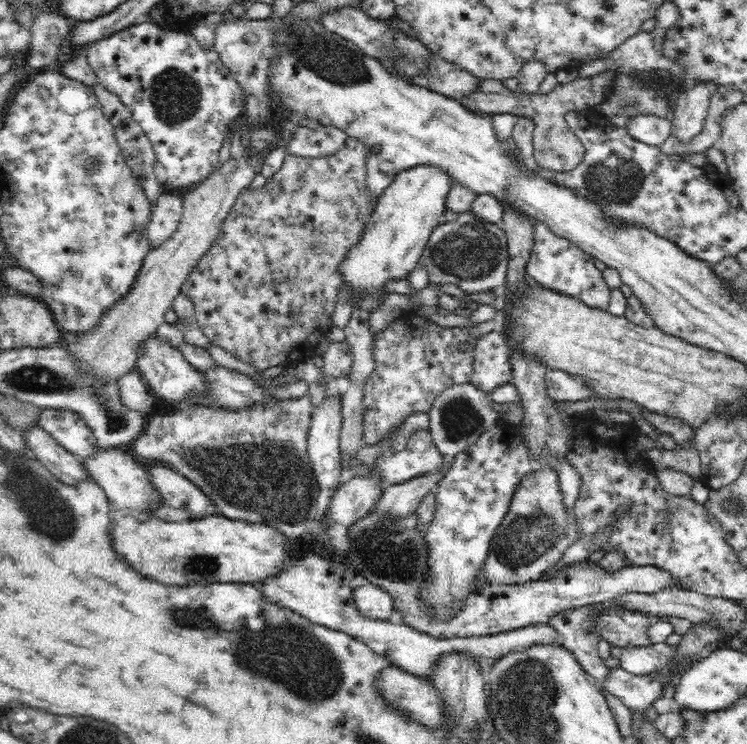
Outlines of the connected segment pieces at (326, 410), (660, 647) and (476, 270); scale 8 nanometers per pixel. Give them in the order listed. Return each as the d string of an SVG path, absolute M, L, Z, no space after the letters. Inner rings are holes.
M339 391L314 405L307 438L307 451L322 489L338 484L339 438L343 425L343 402Z
M665 643L622 647L619 657L621 669L634 675L646 675L663 670L667 666L672 650L674 648Z
M462 210L454 221L439 224L431 234L424 249L422 263L425 264L429 275L429 284L443 283L457 284L465 293L475 293L493 290L496 286L507 284L507 269L509 268L509 254L504 231L493 222L484 220L477 212Z

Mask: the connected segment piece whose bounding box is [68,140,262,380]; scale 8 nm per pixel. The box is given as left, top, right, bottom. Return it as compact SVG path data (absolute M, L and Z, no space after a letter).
M251 140L250 146L243 148L240 155L231 154L230 159L226 160L226 163L223 164L220 170L212 173L205 182L202 182L195 190L192 190L183 198L182 216L178 228L166 242L153 247L147 254L144 266L142 266L142 270L140 270L140 274L138 274L134 288L129 296L123 298L123 301L120 301L119 305L116 305L111 310L111 313L108 313L103 318L103 323L95 331L92 331L85 337L77 338L75 343L68 346L72 354L75 354L83 362L87 362L102 378L106 380L108 378L119 378L133 370L136 365L134 348L144 338L154 334L156 328L165 321L165 314L168 312L170 305L173 304L173 300L178 296L178 292L182 289L184 280L200 263L200 260L206 256L205 254L211 249L211 246L219 239L223 229L222 225L232 207L236 204L240 194L243 194L244 190L250 188L254 176L258 174L254 163L262 161L259 159L258 152L259 150L254 147L254 142Z

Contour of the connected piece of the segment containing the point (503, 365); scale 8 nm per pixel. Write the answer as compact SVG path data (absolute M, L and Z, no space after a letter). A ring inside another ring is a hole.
M495 328L476 339L472 349L472 376L470 382L489 392L513 380L513 369L508 363L508 346L504 334Z

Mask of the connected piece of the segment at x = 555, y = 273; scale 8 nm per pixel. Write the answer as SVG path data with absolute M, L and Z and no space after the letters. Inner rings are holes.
M536 218L533 224L532 248L526 262L526 277L560 292L581 298L586 304L608 308L612 289L608 287L603 272L596 268L594 254L572 242L562 234L556 234L543 219Z

